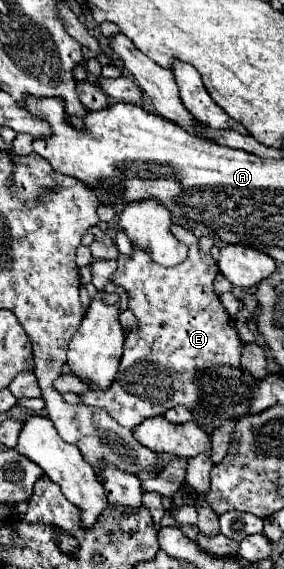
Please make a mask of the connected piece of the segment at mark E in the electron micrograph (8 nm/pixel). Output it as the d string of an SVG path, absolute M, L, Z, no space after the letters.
M172 224L172 232L180 242L188 246L188 258L174 268L164 268L160 264L154 264L152 258L142 250L134 250L132 256L124 256L124 254L118 256L118 270L112 274L110 280L126 288L130 296L130 310L136 314L138 326L130 330L126 336L124 354L118 366L118 378L114 380L114 386L110 386L110 390L88 390L79 394L80 403L104 408L120 426L130 430L138 426L142 420L164 414L168 408L174 408L178 404L198 414L202 392L196 386L196 374L208 366L220 366L220 364L240 366L242 342L234 328L234 320L226 314L224 306L220 304L212 288L212 282L218 274L216 262L212 260L210 254L202 254L198 250L198 238L190 230Z

